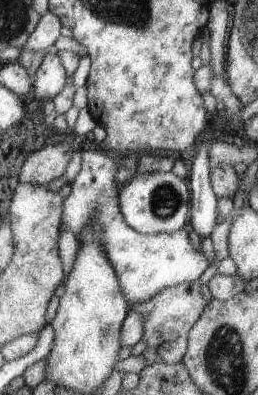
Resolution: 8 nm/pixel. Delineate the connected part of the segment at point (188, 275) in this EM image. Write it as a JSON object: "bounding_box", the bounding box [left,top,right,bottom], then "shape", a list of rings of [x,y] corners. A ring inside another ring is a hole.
{"bounding_box":[63,149,212,304],"shape":[[[101,149],[82,152],[81,156],[81,170],[70,184],[72,190],[66,198],[63,230],[73,232],[77,240],[81,241],[87,228],[97,224],[101,226],[103,246],[107,248],[111,264],[119,274],[123,292],[127,294],[130,304],[141,304],[145,300],[153,299],[165,288],[194,283],[203,276],[203,272],[207,272],[212,263],[209,263],[201,250],[195,250],[189,240],[189,233],[185,230],[145,235],[127,224],[120,207],[117,161],[103,154]]]}

